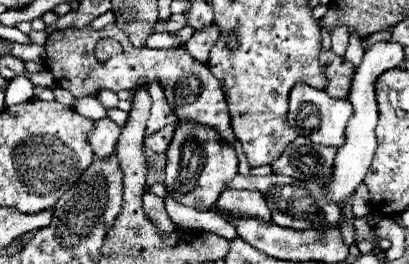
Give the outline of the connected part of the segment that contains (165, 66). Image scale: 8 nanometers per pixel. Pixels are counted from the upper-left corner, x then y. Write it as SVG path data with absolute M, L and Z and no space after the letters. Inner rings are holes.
M86 25L82 29L62 29L62 31L48 33L44 49L46 49L46 59L44 59L46 69L54 75L56 83L68 89L74 97L98 95L104 89L112 89L114 93L118 93L122 89L134 89L136 83L150 83L158 79L164 87L168 103L172 105L180 121L192 119L202 125L214 127L232 145L234 133L230 127L230 115L228 115L228 105L226 105L222 85L210 73L208 65L196 61L184 47L174 47L174 49L134 47L128 41L126 33L116 25L108 25L100 31L94 31L92 27ZM102 37L118 39L120 45L124 47L122 55L114 55L110 57L110 61L100 63L94 57L94 47L96 47L96 41Z

